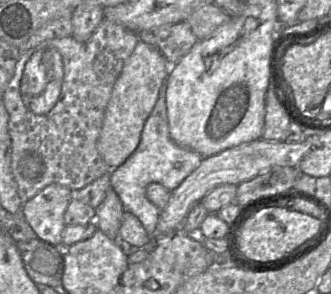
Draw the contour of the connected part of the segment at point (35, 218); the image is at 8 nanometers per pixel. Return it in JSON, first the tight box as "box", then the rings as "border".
{"box":[21,184,72,245],"border":[[[50,184],[22,205],[21,214],[38,238],[53,245],[62,244],[64,214],[72,191],[60,184]]]}

